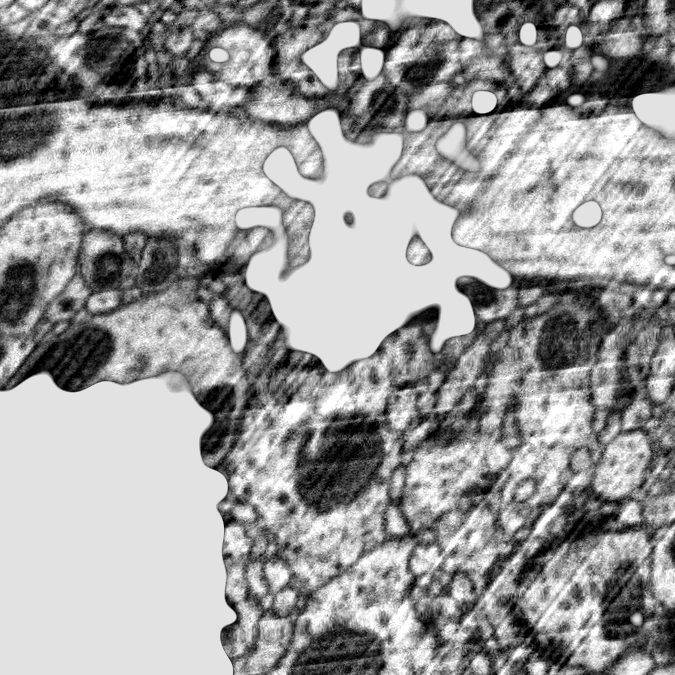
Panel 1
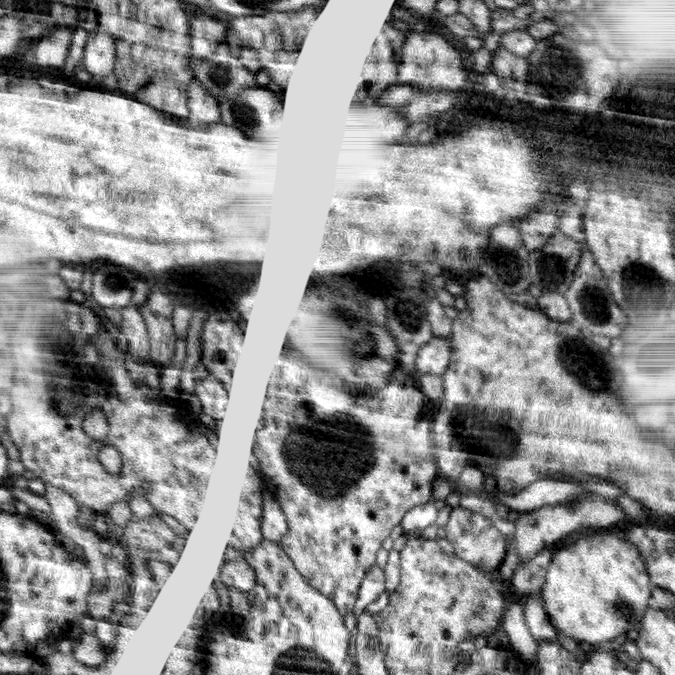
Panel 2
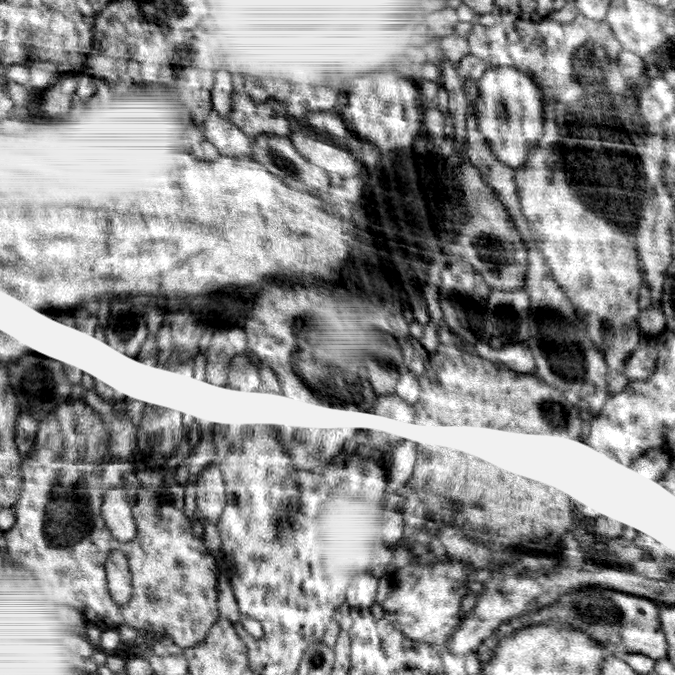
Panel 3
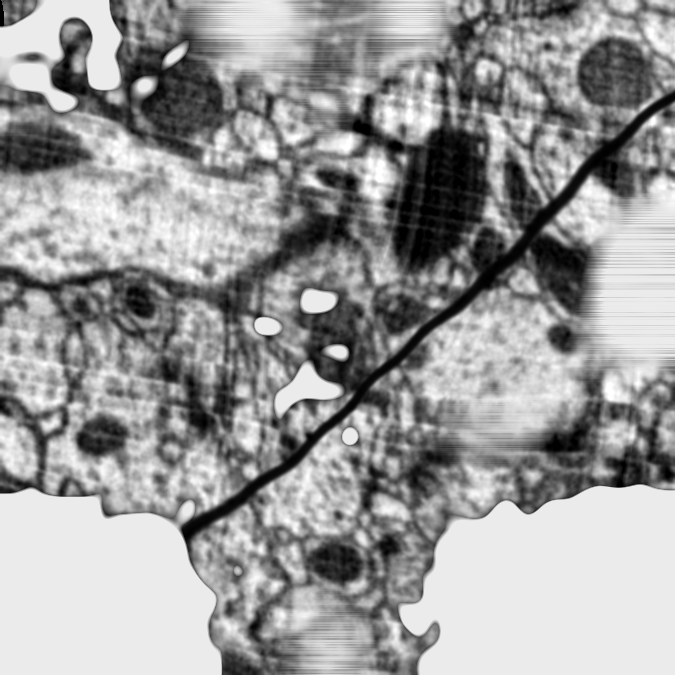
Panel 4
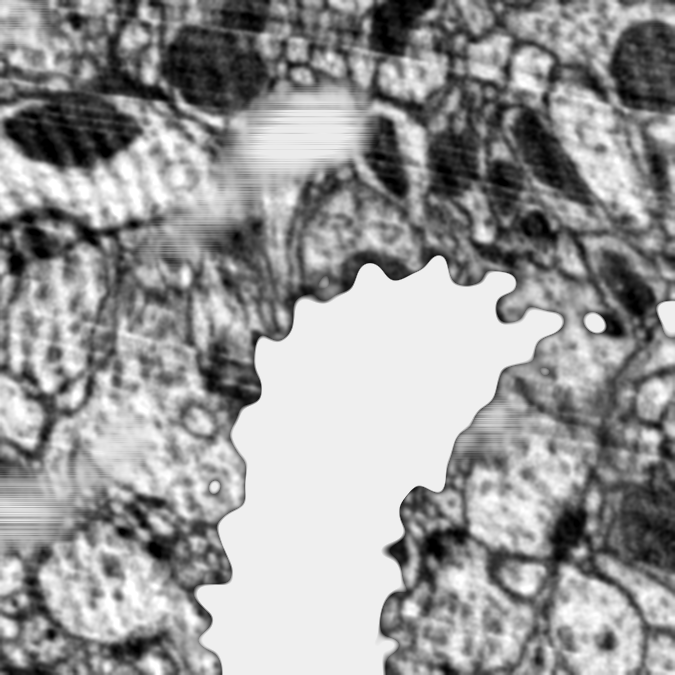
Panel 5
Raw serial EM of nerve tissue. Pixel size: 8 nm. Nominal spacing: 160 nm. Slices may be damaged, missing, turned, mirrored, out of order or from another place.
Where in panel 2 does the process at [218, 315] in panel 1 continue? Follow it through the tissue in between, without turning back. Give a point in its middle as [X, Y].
[434, 359]

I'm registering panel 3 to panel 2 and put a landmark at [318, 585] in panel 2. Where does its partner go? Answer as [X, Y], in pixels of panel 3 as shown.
[263, 670]

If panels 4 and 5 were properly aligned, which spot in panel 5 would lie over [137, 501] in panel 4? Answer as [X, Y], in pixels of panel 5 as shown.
[158, 473]

